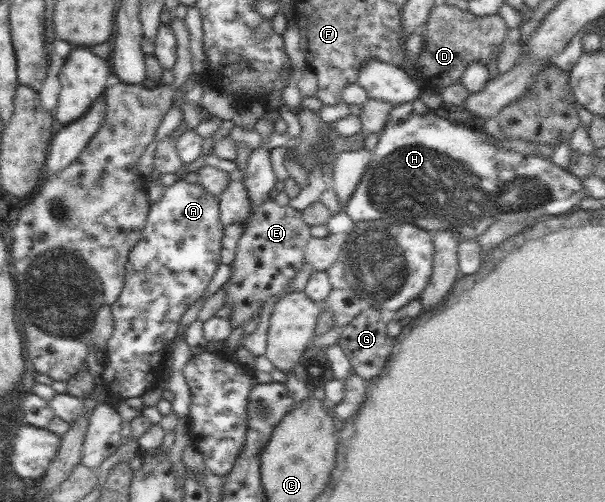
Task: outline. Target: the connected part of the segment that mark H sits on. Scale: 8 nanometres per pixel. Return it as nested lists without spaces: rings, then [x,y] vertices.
[[[417,97],[415,101],[397,104],[391,110],[345,212],[356,224],[383,218],[388,224],[407,222],[427,232],[456,230],[460,232],[460,239],[472,240],[483,236],[485,229],[496,221],[513,222],[521,221],[525,216],[561,215],[576,208],[576,204],[586,198],[583,181],[549,158],[500,147],[487,132],[483,132],[483,128],[456,125],[438,116]]]

